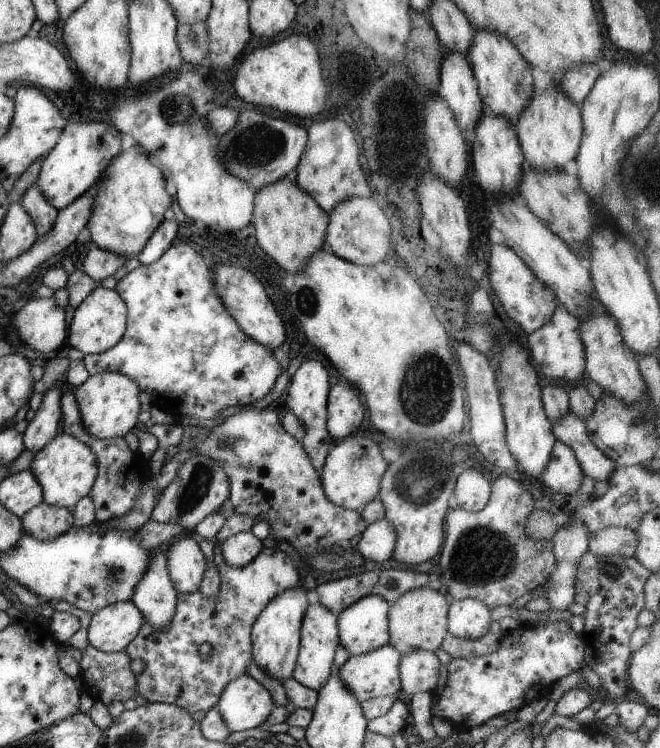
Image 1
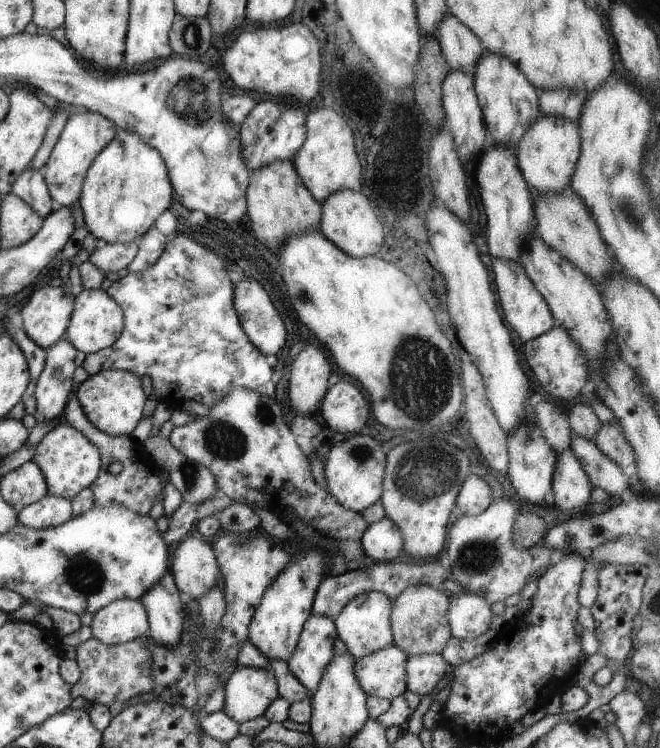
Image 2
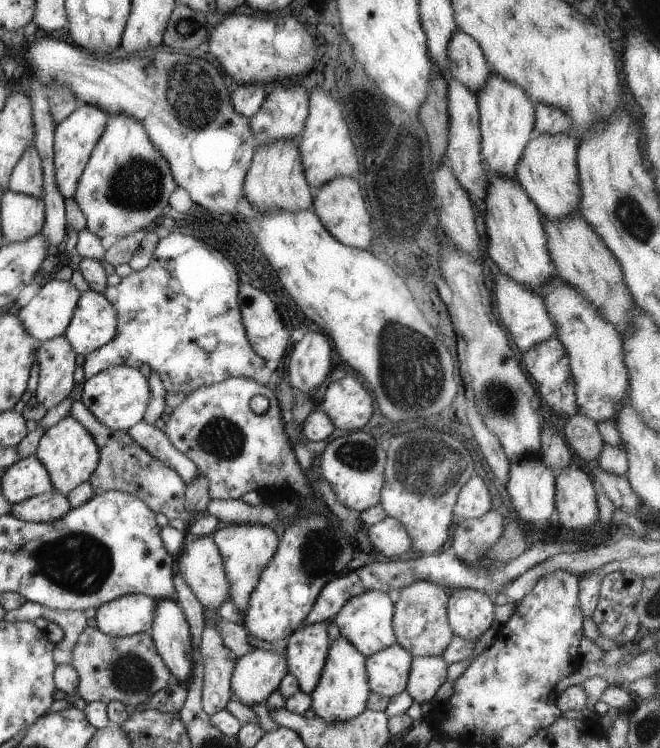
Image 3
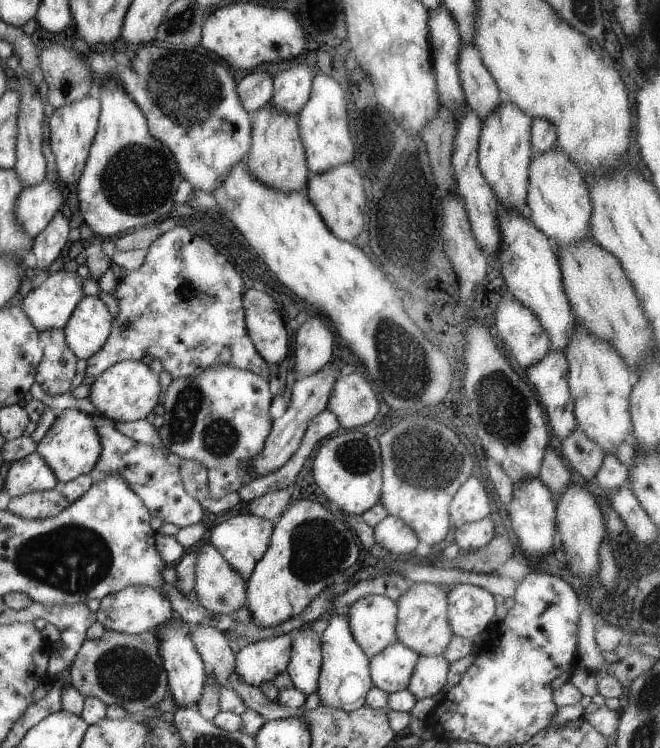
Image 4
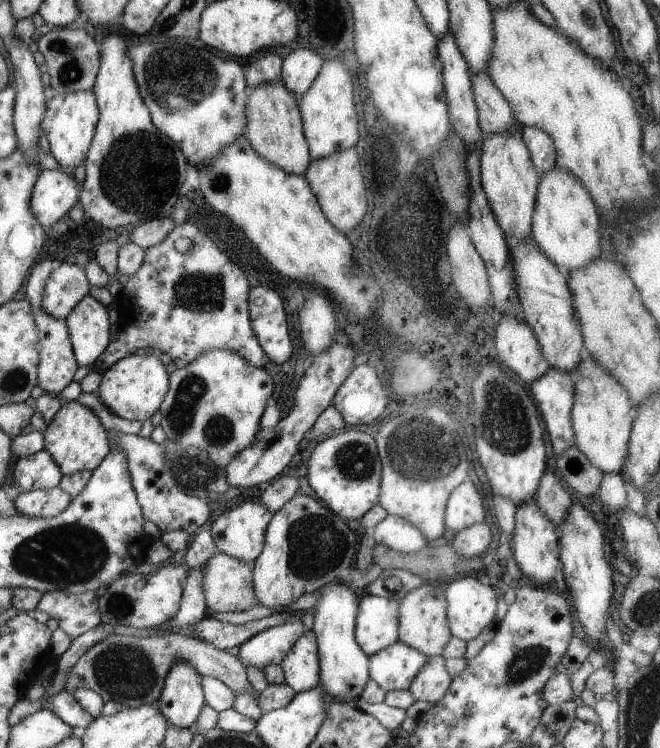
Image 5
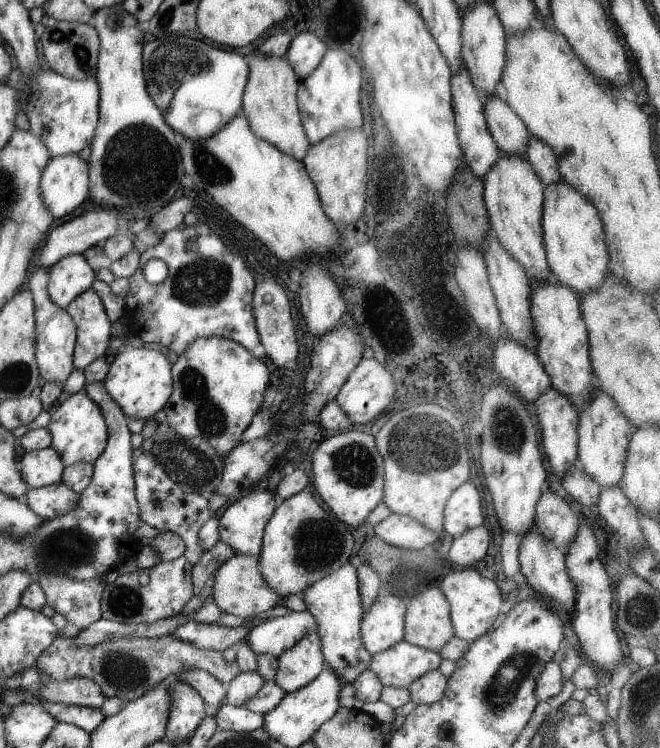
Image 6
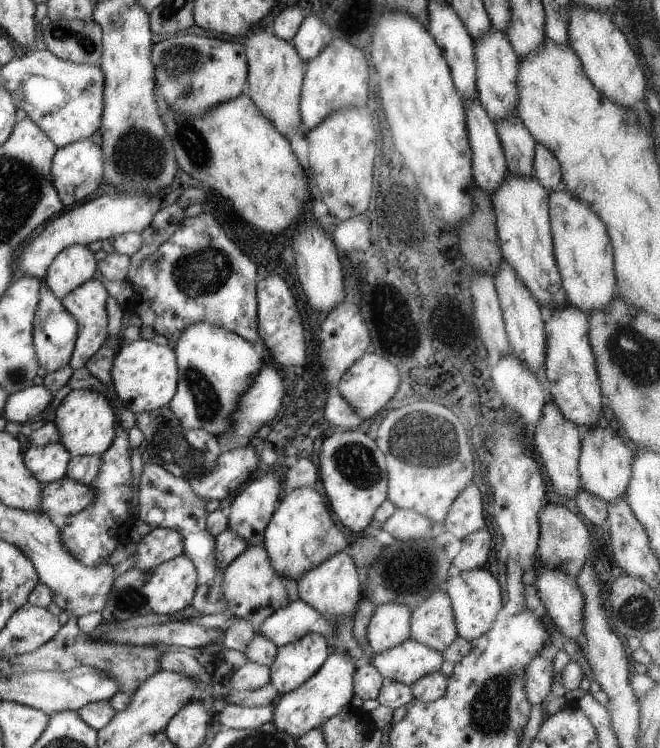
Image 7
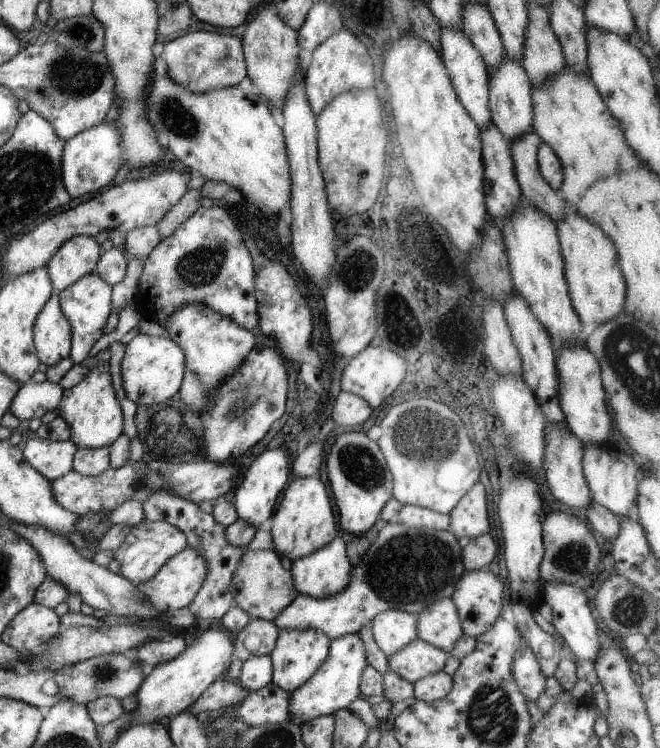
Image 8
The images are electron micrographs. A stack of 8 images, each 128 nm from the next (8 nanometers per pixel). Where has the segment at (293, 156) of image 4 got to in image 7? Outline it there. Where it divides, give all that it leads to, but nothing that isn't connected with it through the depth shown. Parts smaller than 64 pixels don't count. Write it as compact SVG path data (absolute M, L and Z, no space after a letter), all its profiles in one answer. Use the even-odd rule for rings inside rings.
M254 28L244 44L247 63L247 95L255 108L273 124L273 128L288 138L291 133L306 136L299 116L299 99L305 63L295 52L291 41L279 40L273 34Z

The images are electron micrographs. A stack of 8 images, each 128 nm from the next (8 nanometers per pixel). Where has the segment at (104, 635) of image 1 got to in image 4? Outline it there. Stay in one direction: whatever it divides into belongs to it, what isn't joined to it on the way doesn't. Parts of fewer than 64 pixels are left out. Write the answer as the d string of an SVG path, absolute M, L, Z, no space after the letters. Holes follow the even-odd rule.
M126 586L123 590L101 598L97 611L96 620L103 626L105 631L117 631L127 634L139 634L143 631L151 631L169 618L176 618L169 600L159 592L157 588L149 586Z

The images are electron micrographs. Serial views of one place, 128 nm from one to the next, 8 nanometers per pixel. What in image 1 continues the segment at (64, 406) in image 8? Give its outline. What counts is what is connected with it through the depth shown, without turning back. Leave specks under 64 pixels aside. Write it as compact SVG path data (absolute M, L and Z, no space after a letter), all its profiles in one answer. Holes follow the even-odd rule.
M59 430L41 450L35 452L29 470L42 488L42 501L45 504L71 509L77 500L89 494L98 466L89 446Z

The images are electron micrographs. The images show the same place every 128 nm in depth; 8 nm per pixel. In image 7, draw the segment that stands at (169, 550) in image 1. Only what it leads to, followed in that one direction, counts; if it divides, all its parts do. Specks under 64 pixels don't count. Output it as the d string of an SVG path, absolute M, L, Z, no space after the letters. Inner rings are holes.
M247 545L247 548L223 569L221 592L227 604L226 610L234 617L245 620L256 630L265 618L288 603L284 581L271 568L267 552L262 546Z

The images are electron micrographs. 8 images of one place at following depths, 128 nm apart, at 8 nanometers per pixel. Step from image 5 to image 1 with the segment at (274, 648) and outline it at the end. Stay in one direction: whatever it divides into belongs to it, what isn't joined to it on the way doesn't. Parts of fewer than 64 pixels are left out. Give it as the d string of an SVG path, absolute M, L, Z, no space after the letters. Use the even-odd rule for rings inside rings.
M249 675L237 676L223 689L216 710L229 732L259 726L273 708L271 693Z

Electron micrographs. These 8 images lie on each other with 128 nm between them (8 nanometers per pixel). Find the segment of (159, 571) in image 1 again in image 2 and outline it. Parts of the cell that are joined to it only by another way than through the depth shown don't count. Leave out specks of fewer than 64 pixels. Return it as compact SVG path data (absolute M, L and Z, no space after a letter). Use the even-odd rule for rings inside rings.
M165 572L141 598L147 613L148 635L163 648L175 648L181 638L184 606L171 572Z

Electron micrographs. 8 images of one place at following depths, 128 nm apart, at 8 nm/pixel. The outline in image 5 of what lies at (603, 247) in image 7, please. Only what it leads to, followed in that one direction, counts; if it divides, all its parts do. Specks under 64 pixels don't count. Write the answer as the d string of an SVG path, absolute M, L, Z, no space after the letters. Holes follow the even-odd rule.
M555 166L540 175L537 186L531 237L536 248L563 276L580 270L603 256L600 246L601 219L587 190L565 170Z

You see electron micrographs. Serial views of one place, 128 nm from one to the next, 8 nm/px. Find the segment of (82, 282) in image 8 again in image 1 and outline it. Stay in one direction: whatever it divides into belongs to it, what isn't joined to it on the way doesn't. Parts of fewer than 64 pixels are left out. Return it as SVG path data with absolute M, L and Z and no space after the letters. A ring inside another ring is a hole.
M97 285L81 300L81 304L73 312L70 312L67 325L65 348L75 348L84 355L102 353L115 346L121 340L123 332L125 332L125 303L115 290L107 290L107 288Z

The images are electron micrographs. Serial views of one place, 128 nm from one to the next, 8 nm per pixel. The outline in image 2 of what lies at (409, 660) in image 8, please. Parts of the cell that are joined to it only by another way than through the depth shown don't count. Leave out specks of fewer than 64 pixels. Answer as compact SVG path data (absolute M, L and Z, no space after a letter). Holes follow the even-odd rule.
M391 644L355 658L353 672L367 696L390 701L405 690L405 652Z

